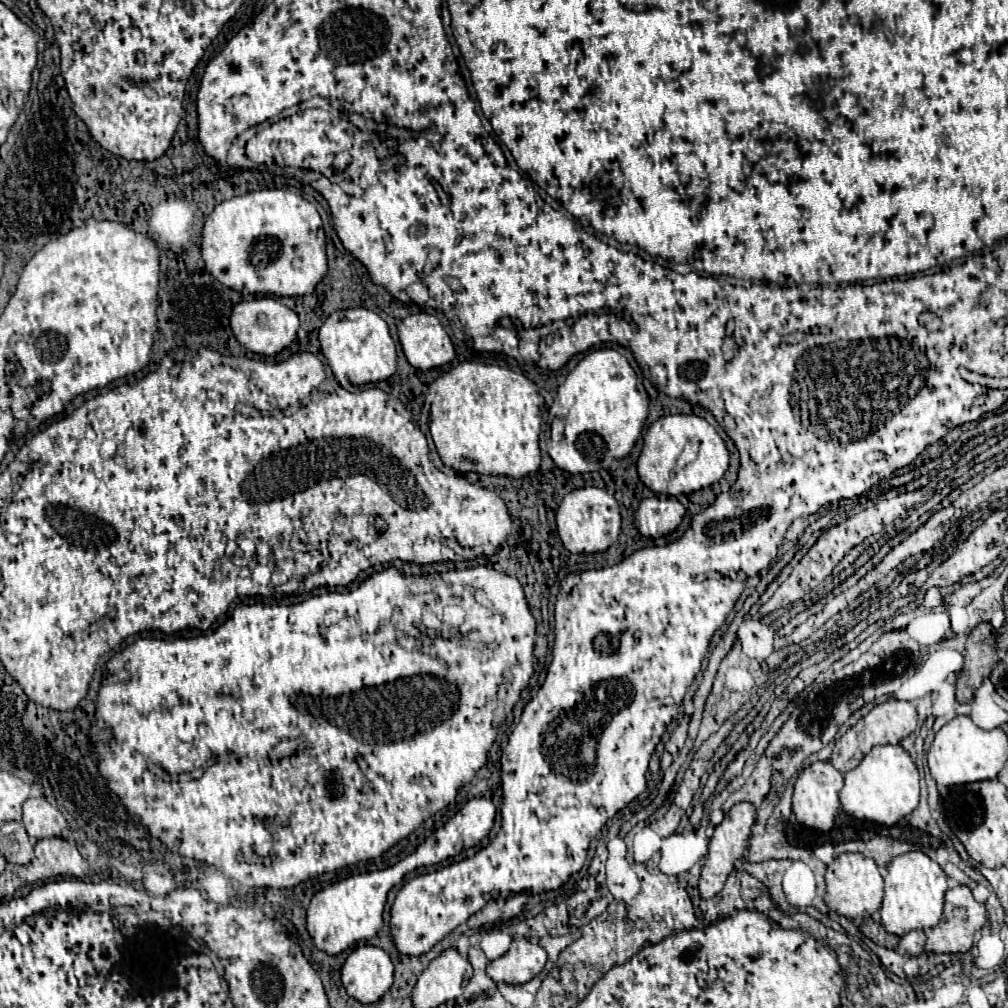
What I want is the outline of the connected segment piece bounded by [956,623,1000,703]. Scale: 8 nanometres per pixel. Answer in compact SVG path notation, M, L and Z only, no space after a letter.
M980 623L978 627L974 627L974 631L966 641L964 657L966 657L964 669L956 685L956 701L970 703L980 683L986 677L990 677L992 669L1000 661L994 629L990 623Z

